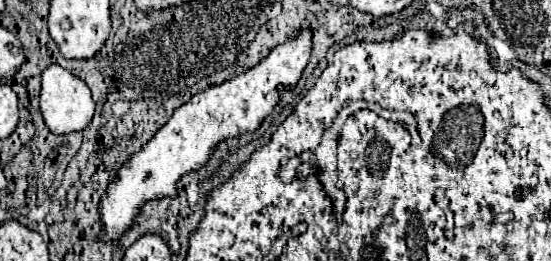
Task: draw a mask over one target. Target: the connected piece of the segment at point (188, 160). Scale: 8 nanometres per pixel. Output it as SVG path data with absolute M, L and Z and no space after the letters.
M309 27L299 29L289 41L277 45L261 59L253 69L243 75L235 75L221 85L211 85L205 91L193 95L185 105L177 107L173 117L157 131L157 135L121 167L119 179L113 181L101 201L101 217L105 231L103 241L119 239L129 229L133 217L139 213L145 201L163 195L177 195L177 179L183 173L203 167L221 139L237 137L245 131L255 131L259 123L271 113L279 101L281 87L295 87L311 55L313 31Z

